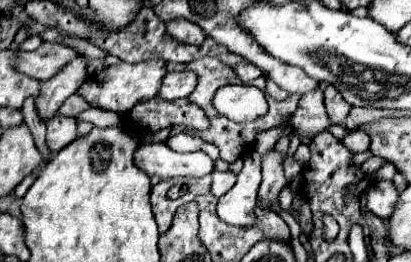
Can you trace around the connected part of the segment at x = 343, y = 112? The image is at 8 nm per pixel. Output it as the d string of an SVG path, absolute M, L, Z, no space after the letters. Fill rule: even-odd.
M333 84L325 88L325 106L327 106L327 114L335 124L343 124L351 110L351 106L345 102L345 98L339 94L339 90Z

